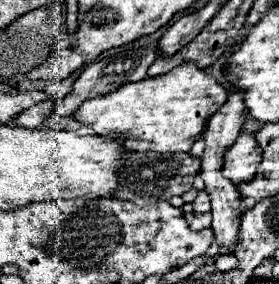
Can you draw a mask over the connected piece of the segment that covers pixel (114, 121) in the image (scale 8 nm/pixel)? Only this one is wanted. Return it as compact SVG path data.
M181 64L165 76L145 78L125 84L111 96L87 100L75 116L81 124L93 128L107 138L125 138L125 148L131 152L189 152L193 142L203 134L203 128L227 100L227 90L197 64Z

